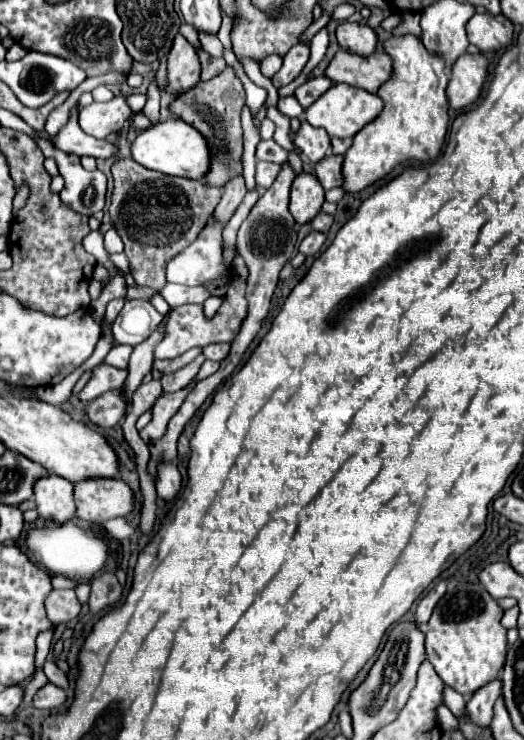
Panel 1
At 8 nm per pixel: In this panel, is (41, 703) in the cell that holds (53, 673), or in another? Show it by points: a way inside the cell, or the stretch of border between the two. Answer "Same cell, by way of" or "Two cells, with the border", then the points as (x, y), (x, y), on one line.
Two cells, with the border (50, 682), (65, 690)

